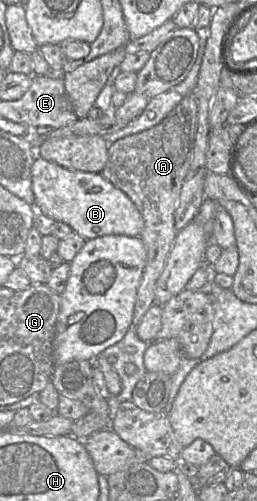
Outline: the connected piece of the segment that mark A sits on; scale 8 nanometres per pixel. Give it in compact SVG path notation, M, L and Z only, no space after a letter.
M191 92L183 96L159 124L118 139L108 146L107 163L101 174L132 200L144 220L140 237L147 250L147 262L136 295L132 320L135 327L156 303L155 286L178 233L174 214L193 157L197 126L198 107Z

